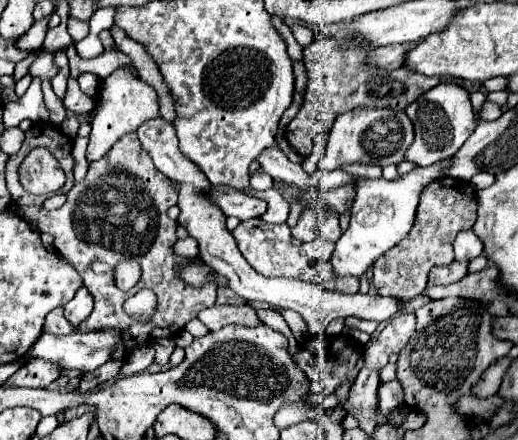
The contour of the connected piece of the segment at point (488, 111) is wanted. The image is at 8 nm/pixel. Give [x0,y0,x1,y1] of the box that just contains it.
[481,101,501,121]

